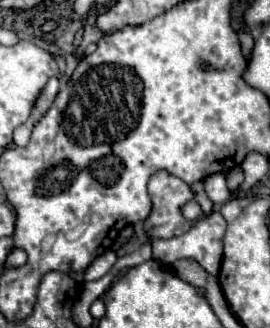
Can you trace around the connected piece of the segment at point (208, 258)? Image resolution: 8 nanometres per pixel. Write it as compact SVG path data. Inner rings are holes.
M210 212L194 226L170 240L152 240L152 258L160 264L172 264L180 258L196 260L208 274L216 276L222 262L222 238L226 222L220 212ZM174 242L174 244L172 244Z

